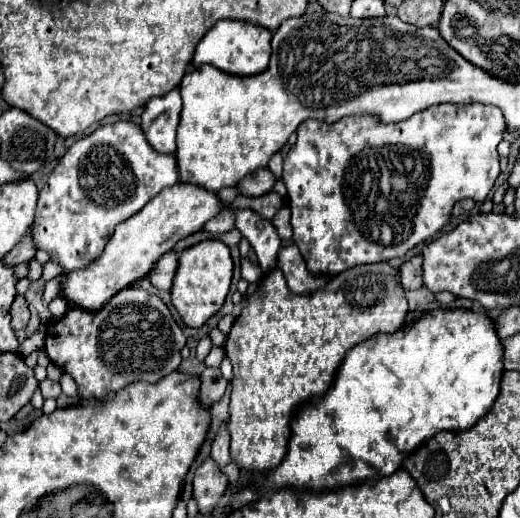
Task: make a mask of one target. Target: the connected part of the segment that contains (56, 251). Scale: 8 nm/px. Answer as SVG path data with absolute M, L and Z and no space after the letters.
M119 120L115 124L99 126L93 134L77 140L67 154L59 160L55 170L51 172L45 188L39 194L37 210L35 210L35 224L33 236L39 250L45 250L51 260L63 266L65 272L85 268L99 252L103 252L113 228L137 214L153 196L157 196L163 188L173 186L179 182L177 158L175 154L161 154L155 152L139 126L129 120Z

